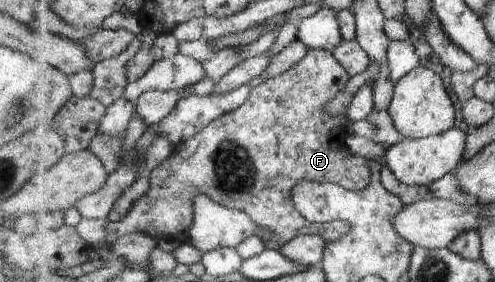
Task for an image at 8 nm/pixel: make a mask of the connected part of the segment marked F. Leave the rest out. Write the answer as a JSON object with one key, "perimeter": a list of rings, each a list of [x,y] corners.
{"perimeter":[[[310,48],[307,57],[304,57],[295,67],[292,67],[289,71],[283,72],[281,75],[276,78],[264,81],[262,84],[252,88],[251,95],[249,99],[235,111],[230,111],[221,115],[217,119],[214,119],[203,131],[200,131],[195,137],[187,139],[187,141],[178,143],[175,145],[175,152],[173,155],[165,160],[163,163],[160,163],[149,175],[149,179],[152,185],[152,188],[147,192],[147,195],[140,197],[131,208],[129,215],[122,220],[121,222],[109,222],[107,226],[107,231],[109,232],[108,239],[106,244],[111,247],[117,239],[129,235],[129,233],[143,233],[148,235],[155,240],[161,238],[171,238],[177,241],[180,241],[182,244],[187,243],[190,238],[189,230],[192,228],[194,222],[194,205],[195,199],[201,194],[208,195],[213,201],[225,205],[225,207],[231,207],[236,210],[241,210],[245,212],[255,223],[258,223],[262,228],[267,228],[272,233],[272,241],[265,242],[267,249],[279,249],[281,246],[284,246],[299,236],[314,235],[322,237],[327,243],[334,244],[339,240],[342,240],[343,237],[351,231],[351,223],[345,220],[334,220],[331,223],[316,224],[315,222],[310,223],[297,211],[293,199],[291,199],[291,191],[293,187],[297,187],[301,182],[333,182],[334,184],[339,184],[341,187],[351,190],[351,191],[361,191],[369,187],[370,181],[372,180],[372,169],[370,168],[370,163],[367,158],[363,156],[352,156],[347,154],[347,151],[344,147],[345,140],[349,137],[349,123],[351,121],[345,118],[334,118],[325,113],[324,107],[335,97],[338,93],[341,93],[345,88],[348,87],[349,80],[352,77],[349,77],[349,73],[345,71],[343,65],[333,57],[330,51],[324,49]]]}

